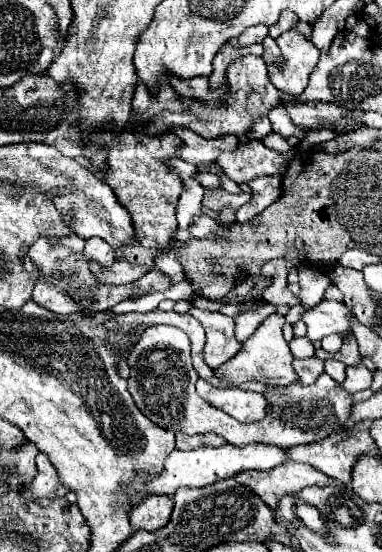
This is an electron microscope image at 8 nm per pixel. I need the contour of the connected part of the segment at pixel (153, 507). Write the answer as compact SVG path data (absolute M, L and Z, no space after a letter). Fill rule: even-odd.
M146 497L130 513L130 523L136 529L154 531L160 525L166 525L172 513L172 497Z

